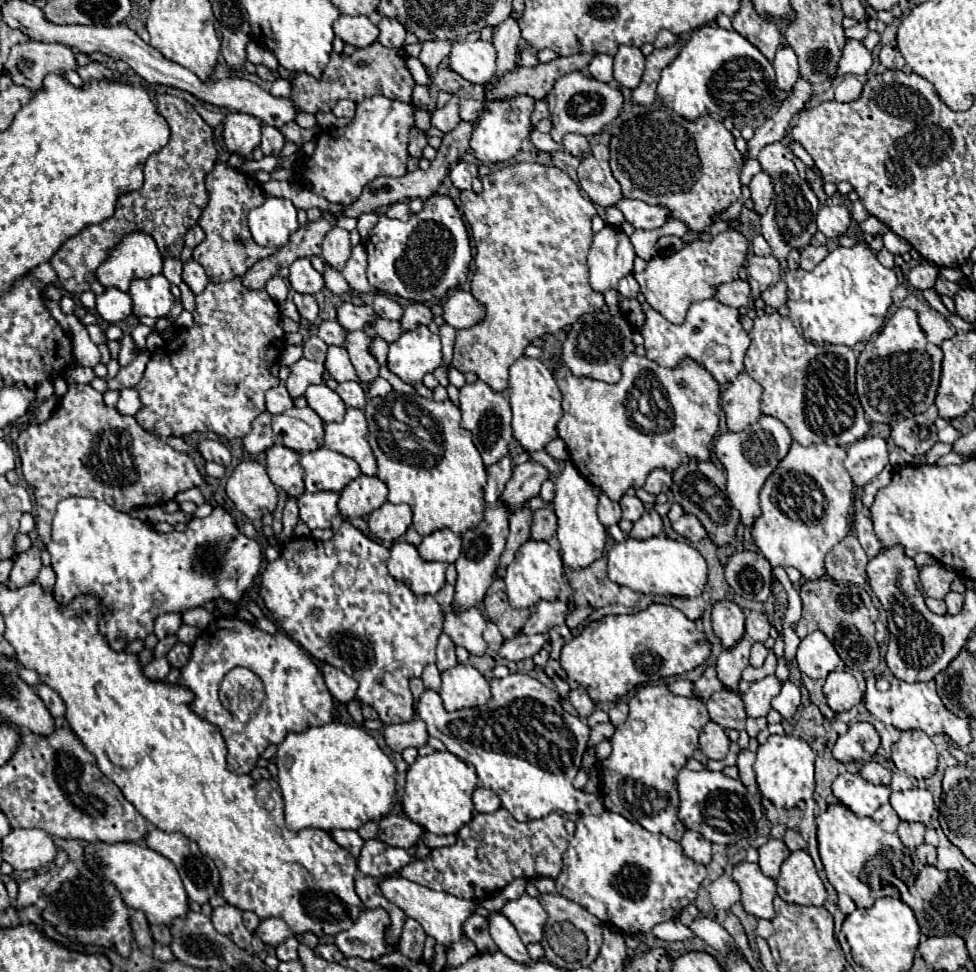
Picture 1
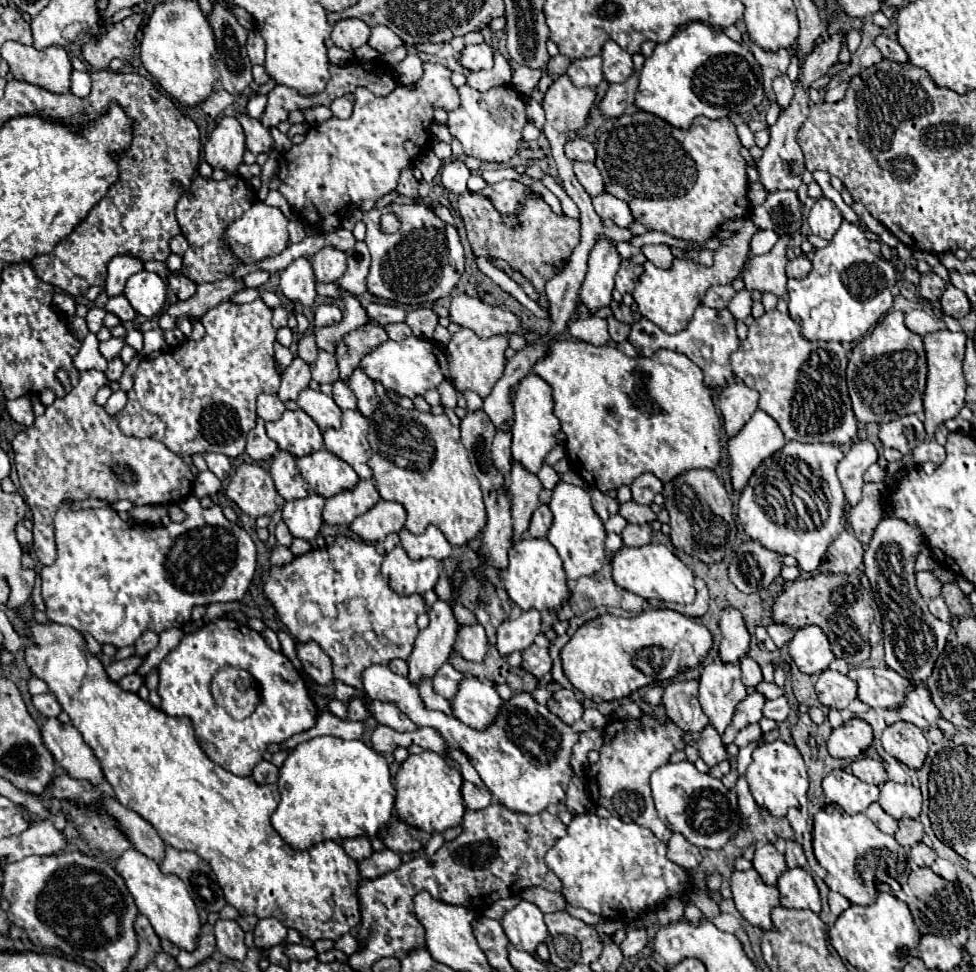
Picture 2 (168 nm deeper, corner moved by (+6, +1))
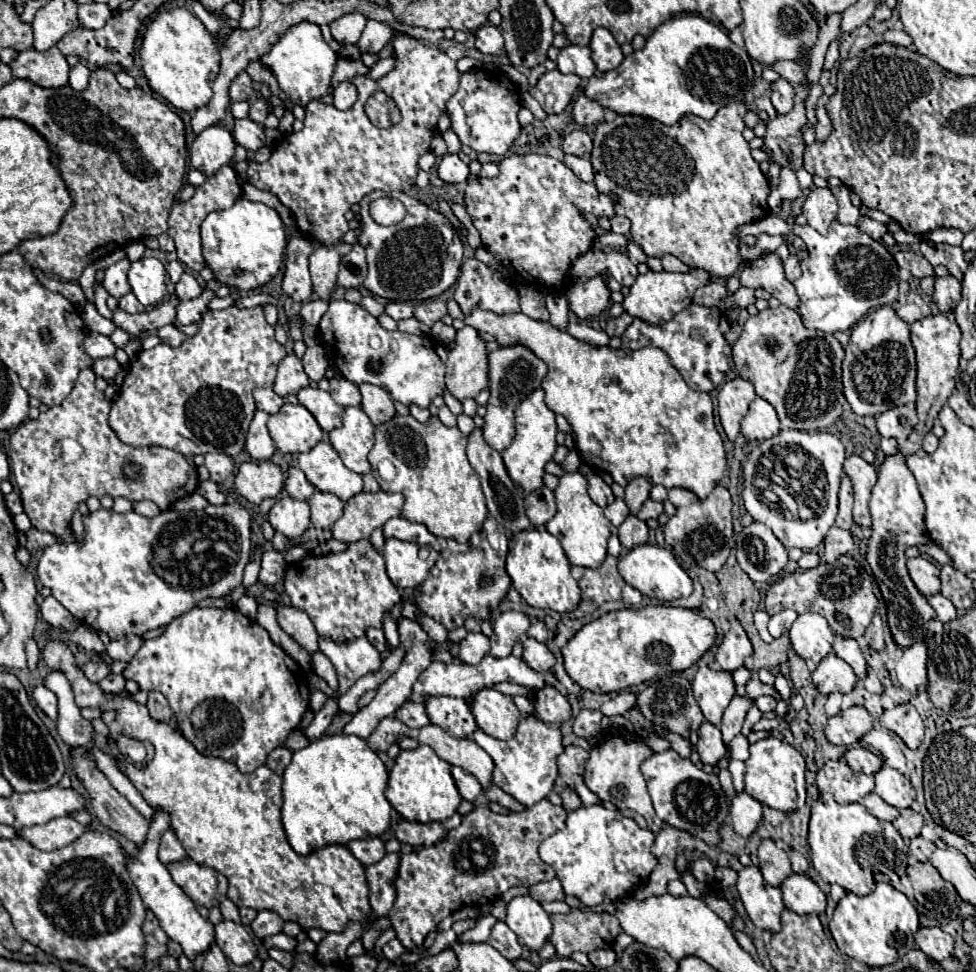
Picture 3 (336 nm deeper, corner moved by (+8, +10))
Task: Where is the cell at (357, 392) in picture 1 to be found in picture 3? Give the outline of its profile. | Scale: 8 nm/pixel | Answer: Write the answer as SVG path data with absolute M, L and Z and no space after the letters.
M331 378L331 388L329 394L333 396L333 400L341 406L361 406L361 392L357 386L353 386L353 382L345 380L345 378Z

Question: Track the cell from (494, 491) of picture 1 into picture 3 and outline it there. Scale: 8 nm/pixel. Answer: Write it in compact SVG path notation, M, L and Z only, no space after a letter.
M509 346L509 348L499 348L495 352L489 352L491 398L487 402L483 438L491 448L495 448L497 452L503 452L513 442L513 434L515 434L513 410L519 400L523 400L527 394L531 394L533 390L537 390L541 386L541 380L545 374L547 374L545 362L539 360L531 350L527 350L523 346Z

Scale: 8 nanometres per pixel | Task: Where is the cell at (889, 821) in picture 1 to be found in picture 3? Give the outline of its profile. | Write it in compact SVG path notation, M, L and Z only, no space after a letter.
M867 794L863 800L861 800L861 804L875 816L875 818L879 818L879 820L889 820L889 822L893 822L895 818L897 818L897 808L893 808L893 806L889 806L887 802L883 802L877 794Z

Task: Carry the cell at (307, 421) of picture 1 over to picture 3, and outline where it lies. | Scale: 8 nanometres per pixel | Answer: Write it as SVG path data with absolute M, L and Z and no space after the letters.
M283 404L277 414L269 416L267 428L275 446L289 454L307 452L323 440L321 426L301 404Z

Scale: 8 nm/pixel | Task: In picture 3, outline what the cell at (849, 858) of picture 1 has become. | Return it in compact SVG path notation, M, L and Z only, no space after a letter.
M821 794L819 800L811 806L809 821L809 848L813 854L813 866L819 876L829 884L839 884L847 892L857 896L867 896L875 890L873 870L865 868L865 854L859 848L865 848L865 834L877 834L881 822L873 818L865 806L847 804L841 806L831 794Z

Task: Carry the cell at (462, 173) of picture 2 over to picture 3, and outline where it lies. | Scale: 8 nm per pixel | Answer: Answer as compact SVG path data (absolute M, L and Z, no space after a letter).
M443 154L437 172L439 178L447 184L461 184L469 176L469 166L457 154Z

